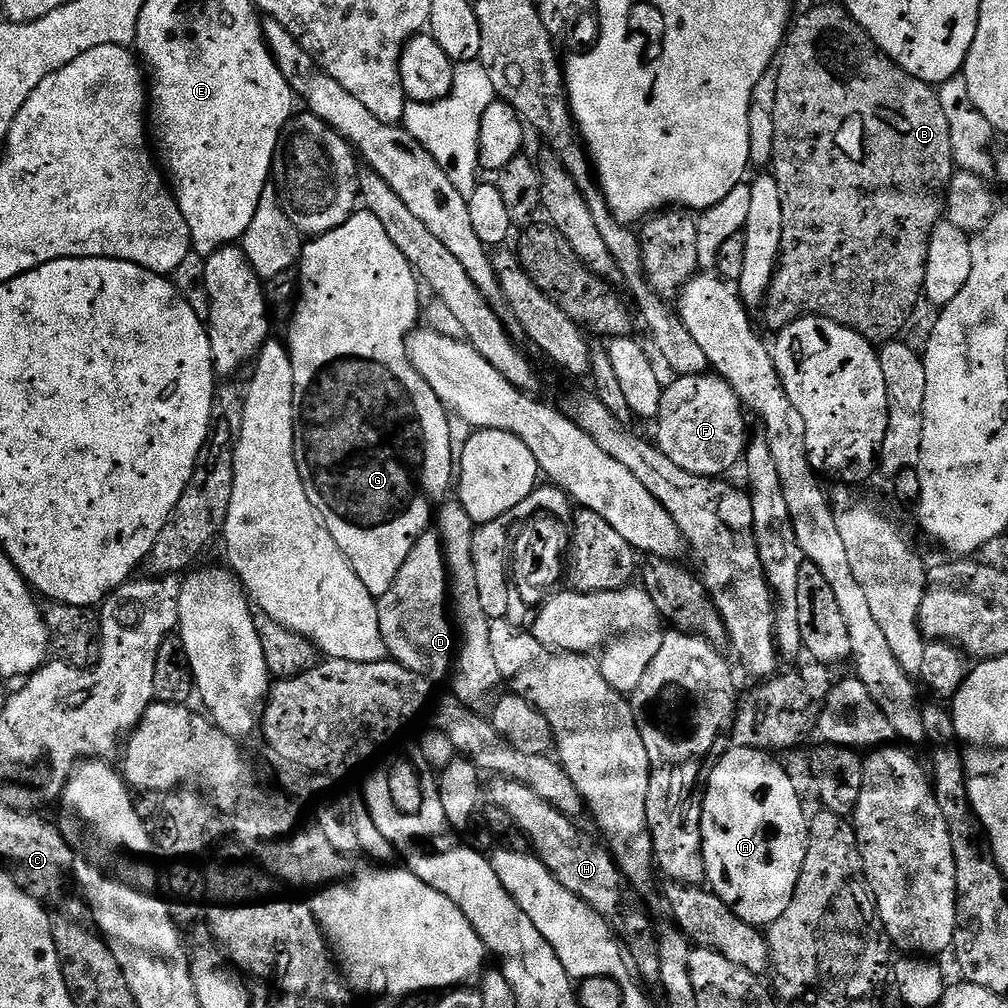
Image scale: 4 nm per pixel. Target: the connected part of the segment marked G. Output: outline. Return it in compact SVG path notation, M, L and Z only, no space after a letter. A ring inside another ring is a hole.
M367 210L353 212L346 225L346 232L352 235L353 244L328 244L328 236L309 239L303 245L298 261L300 274L300 300L296 310L290 317L292 325L288 328L286 343L288 353L294 366L294 406L296 407L296 425L294 426L294 458L298 462L298 474L302 478L302 486L306 486L306 494L314 506L314 510L330 530L330 538L338 542L338 550L346 554L354 574L362 578L362 586L370 590L370 594L379 598L390 590L398 570L402 570L402 562L416 545L416 540L429 528L438 505L445 499L448 487L454 484L454 457L452 455L452 439L450 438L450 413L443 402L430 390L426 378L418 374L408 357L408 337L417 331L422 320L422 300L420 304L421 281L410 261L403 256L398 247L394 246L390 237L383 229L378 218Z

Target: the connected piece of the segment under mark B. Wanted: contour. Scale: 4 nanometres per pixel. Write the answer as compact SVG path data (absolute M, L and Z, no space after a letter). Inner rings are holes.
M843 3L820 4L809 12L795 17L784 38L784 46L775 69L776 97L774 98L774 154L770 165L778 182L778 194L782 194L782 246L780 263L768 287L768 299L762 313L773 330L785 328L803 316L821 316L838 322L858 335L865 336L873 346L891 344L908 324L912 311L919 306L925 295L926 262L930 250L930 238L946 216L948 187L956 168L951 150L950 122L939 102L939 94L933 85L906 74L882 49L875 44L866 30L849 14Z

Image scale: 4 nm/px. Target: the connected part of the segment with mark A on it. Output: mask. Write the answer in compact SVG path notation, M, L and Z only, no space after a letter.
M729 747L728 751L721 756L720 761L712 768L712 773L708 776L708 787L704 789L704 809L700 819L700 829L702 830L702 854L706 862L706 874L708 875L706 884L711 891L716 893L726 906L742 922L757 926L767 926L773 924L778 918L782 918L782 910L790 906L790 898L794 898L794 890L798 886L798 874L802 870L802 862L806 858L808 849L808 820L804 816L804 804L800 801L800 796L796 793L796 784L788 777L788 772L779 764L779 759L773 758L767 752L750 750L749 748Z

